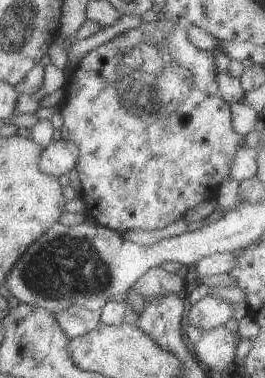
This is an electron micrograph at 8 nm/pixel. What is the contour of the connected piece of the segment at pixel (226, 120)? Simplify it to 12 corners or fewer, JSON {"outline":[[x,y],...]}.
{"outline":[[171,17],[66,75],[85,215],[213,205],[244,136]]}

